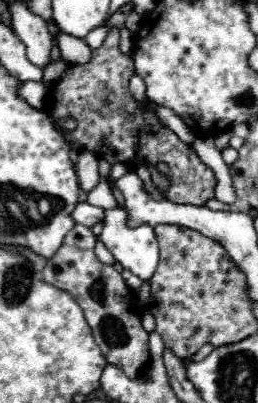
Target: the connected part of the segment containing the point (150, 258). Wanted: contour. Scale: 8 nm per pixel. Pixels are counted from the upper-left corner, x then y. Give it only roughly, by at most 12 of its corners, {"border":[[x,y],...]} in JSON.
{"border":[[125,206],[107,208],[99,240],[149,280],[159,264],[149,224],[127,226]]}

